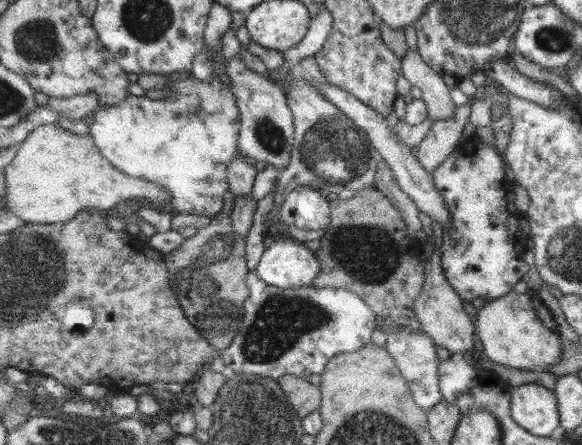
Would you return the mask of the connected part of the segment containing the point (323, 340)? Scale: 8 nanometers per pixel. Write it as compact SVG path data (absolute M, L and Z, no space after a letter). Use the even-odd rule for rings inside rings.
M247 270L246 284L249 295L243 304L244 314L238 336L220 352L224 366L236 374L244 372L276 380L284 374L293 374L308 379L314 373L321 375L333 356L341 352L354 352L372 340L376 314L352 291L341 287L320 288L312 285L282 289L264 283L256 270Z

